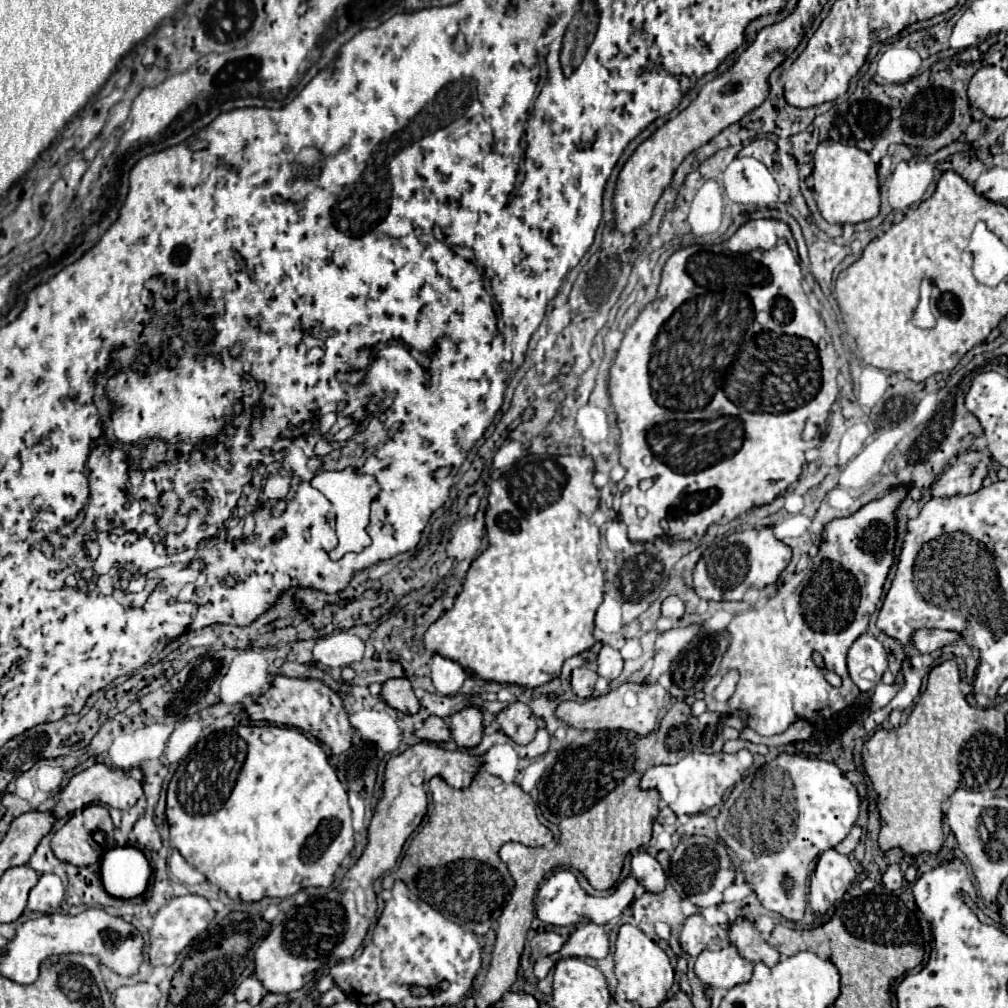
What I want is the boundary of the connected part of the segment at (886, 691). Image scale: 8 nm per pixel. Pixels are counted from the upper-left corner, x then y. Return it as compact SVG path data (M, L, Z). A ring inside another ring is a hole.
M880 682L880 684L876 686L874 694L872 694L872 708L882 708L882 706L886 706L886 704L898 694L900 688L902 688L902 686L900 686L898 682L894 682L894 684L884 684L884 682Z

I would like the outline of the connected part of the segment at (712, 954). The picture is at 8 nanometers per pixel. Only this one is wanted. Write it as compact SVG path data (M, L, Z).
M730 944L720 950L704 950L696 958L696 976L714 988L732 988L736 984L748 982L752 978L752 962L744 960L736 946Z

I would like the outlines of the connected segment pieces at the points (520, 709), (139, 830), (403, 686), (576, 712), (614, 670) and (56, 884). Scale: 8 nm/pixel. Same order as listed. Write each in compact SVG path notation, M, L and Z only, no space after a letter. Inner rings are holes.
M514 702L510 706L506 706L498 716L496 722L500 726L500 730L510 736L516 744L528 744L538 726L536 726L536 716L532 714L530 706L524 702Z
M144 814L132 828L132 834L136 838L136 844L138 848L142 850L158 850L162 846L160 842L160 834L158 834L158 828L152 820L150 814Z
M392 678L382 686L382 698L386 704L402 714L416 714L420 710L420 702L414 696L412 684L406 678Z
M626 682L616 690L610 690L604 696L590 698L586 702L562 702L556 710L556 716L566 724L580 730L630 730L638 736L646 736L656 728L658 710L664 704L666 690L660 684L634 684Z
M602 646L598 654L598 674L606 680L614 680L622 672L622 656L612 646Z
M42 874L38 884L30 890L28 908L36 912L50 914L60 908L64 898L64 886L62 880L56 874Z

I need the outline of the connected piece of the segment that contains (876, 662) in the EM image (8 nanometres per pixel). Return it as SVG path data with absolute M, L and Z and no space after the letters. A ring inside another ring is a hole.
M866 632L862 636L858 636L858 640L852 644L852 648L848 652L848 672L850 672L852 682L862 692L868 692L880 682L886 668L888 668L888 660L886 660L884 646ZM866 670L872 670L874 678L870 678L870 680L864 678L862 674Z

